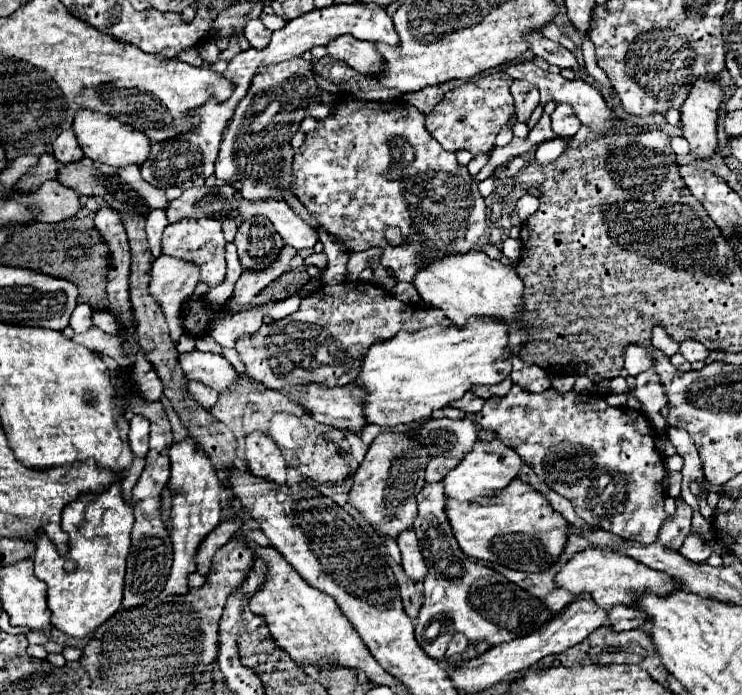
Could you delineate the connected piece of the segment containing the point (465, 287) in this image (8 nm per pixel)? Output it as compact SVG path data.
M484 251L456 253L440 261L432 261L416 275L414 287L426 303L442 309L446 317L456 325L464 327L472 317L492 317L508 325L508 351L516 353L526 345L526 339L534 333L532 327L522 325L516 317L516 311L524 307L522 299L522 281L516 275L514 267L508 267L500 261L490 259Z

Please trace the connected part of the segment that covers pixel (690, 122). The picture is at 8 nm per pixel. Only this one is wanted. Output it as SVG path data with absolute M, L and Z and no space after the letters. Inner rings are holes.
M696 81L680 109L682 135L690 143L690 155L710 159L716 153L716 119L722 89L714 81Z

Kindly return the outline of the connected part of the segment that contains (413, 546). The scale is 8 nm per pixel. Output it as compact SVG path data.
M408 529L408 533L400 533L396 543L398 543L400 553L402 553L404 573L414 581L424 579L428 569L426 569L424 557L422 557L422 549L420 549L420 543L416 539L416 533L412 533L412 529Z

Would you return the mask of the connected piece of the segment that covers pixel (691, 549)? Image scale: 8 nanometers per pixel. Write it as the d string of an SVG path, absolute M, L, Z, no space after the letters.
M688 535L686 541L684 541L684 545L682 545L678 551L680 551L688 561L700 563L700 561L704 561L706 557L710 557L710 553L714 553L714 551L722 553L722 545L720 545L720 541L710 541L710 543L706 543L706 541L702 541L702 539L694 537L694 535Z

